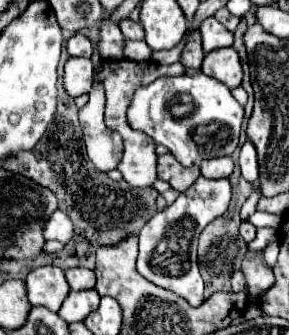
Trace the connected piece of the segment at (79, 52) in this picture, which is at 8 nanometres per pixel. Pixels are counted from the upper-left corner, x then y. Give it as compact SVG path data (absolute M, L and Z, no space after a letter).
M82 33L72 35L72 37L68 39L66 47L68 47L68 53L70 53L72 57L90 57L90 55L92 55L90 39L88 39L86 35L82 35Z

